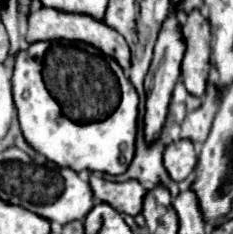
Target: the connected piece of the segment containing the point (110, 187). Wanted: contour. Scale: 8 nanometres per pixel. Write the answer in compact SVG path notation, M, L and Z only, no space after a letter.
M90 175L88 185L94 193L96 201L112 205L116 211L126 215L138 215L142 211L142 199L146 195L146 189L138 181L106 181L104 177Z

